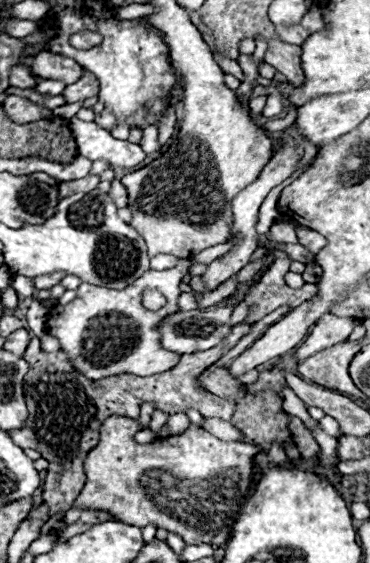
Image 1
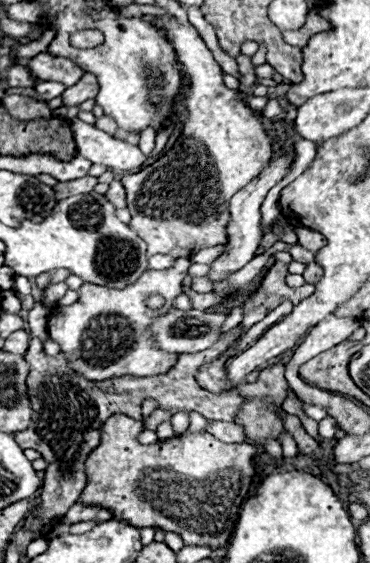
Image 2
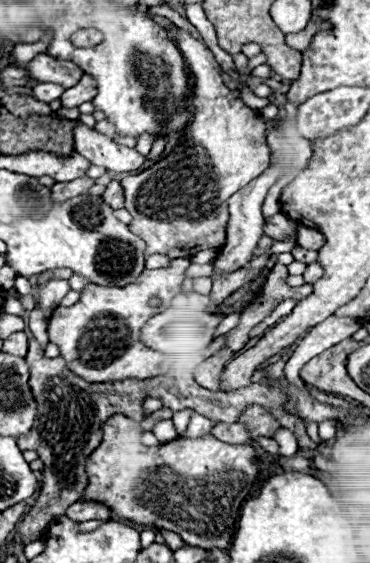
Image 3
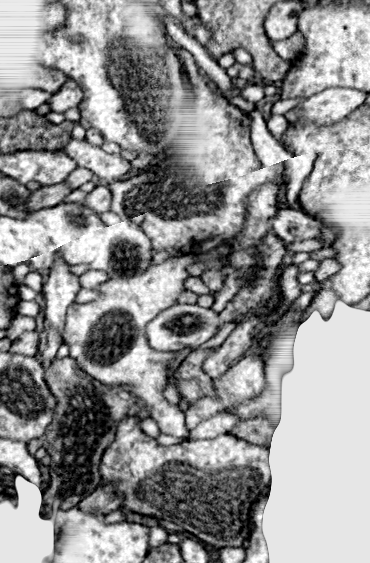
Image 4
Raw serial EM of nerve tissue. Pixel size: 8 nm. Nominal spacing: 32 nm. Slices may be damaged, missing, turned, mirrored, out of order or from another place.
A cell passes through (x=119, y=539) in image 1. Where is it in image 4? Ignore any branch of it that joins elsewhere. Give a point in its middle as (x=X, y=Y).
(x=88, y=560)

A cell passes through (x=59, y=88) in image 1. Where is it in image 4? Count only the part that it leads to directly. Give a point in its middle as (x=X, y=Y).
(x=31, y=99)

